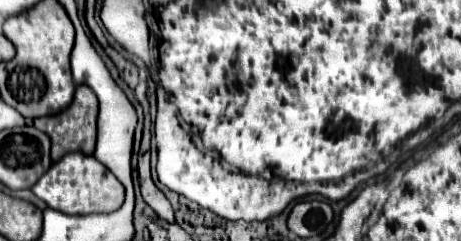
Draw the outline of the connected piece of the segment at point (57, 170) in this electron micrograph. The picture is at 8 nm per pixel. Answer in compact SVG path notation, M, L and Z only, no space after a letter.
M67 153L63 159L51 165L51 169L41 175L41 179L31 187L31 191L45 201L51 209L67 215L89 215L89 213L111 213L123 205L125 189L117 177L101 165L93 155Z

